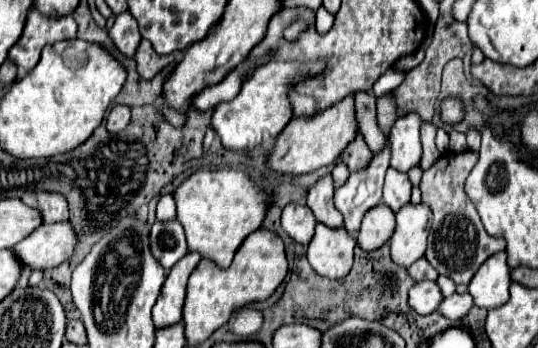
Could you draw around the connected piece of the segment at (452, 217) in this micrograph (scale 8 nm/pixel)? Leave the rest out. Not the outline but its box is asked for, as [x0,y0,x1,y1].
[420,151,506,283]

